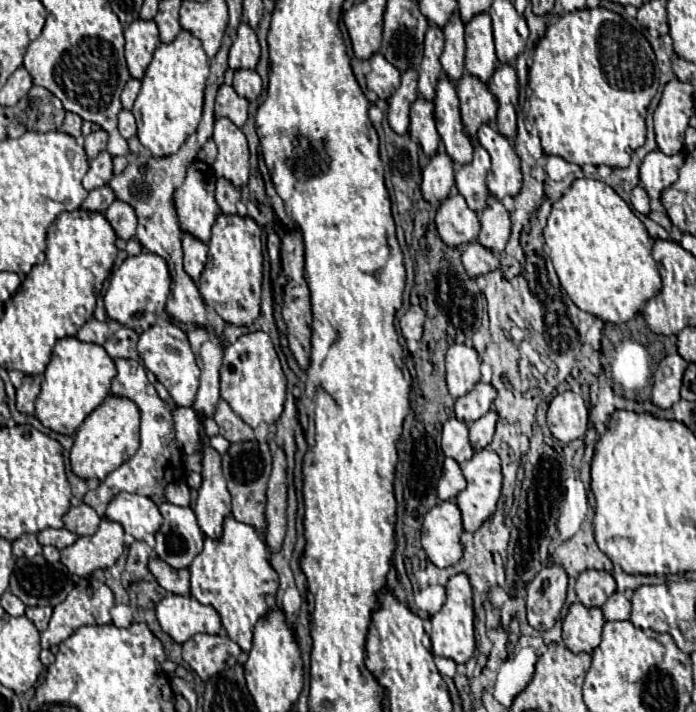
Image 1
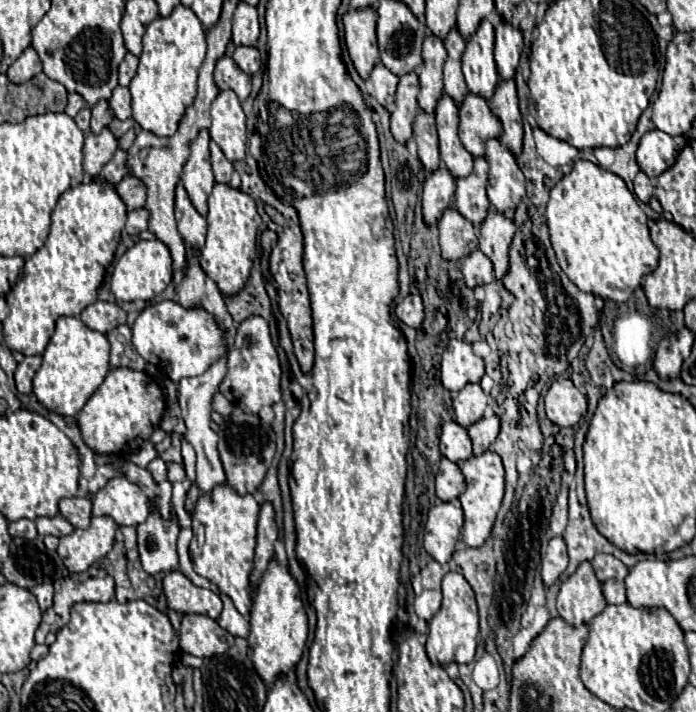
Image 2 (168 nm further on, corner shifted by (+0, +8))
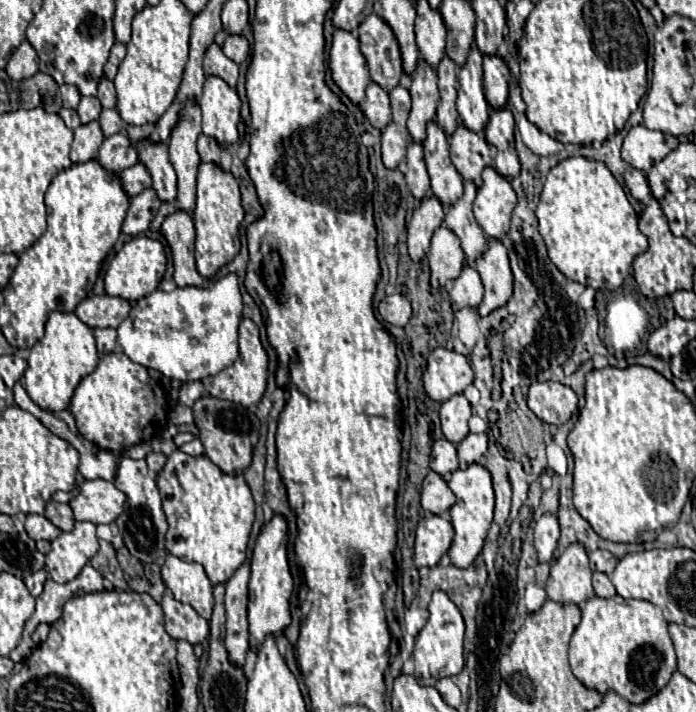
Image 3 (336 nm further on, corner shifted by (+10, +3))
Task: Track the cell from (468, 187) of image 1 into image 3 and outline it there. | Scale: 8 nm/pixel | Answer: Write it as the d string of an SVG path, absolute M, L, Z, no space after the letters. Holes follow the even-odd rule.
M464 183L464 195L446 211L446 225L456 233L460 239L460 247L466 257L466 265L472 265L476 257L480 257L488 245L480 225L472 213L472 201L476 197L474 183Z

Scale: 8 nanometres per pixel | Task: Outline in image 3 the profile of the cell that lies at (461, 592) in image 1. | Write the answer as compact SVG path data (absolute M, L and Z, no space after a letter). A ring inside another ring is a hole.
M436 591L432 595L428 611L430 611L428 623L416 637L416 649L414 649L412 657L414 657L414 665L416 665L416 673L414 673L416 681L420 685L434 687L440 679L454 677L464 667L464 649L462 649L464 621L462 621L458 607L448 599L448 595L444 591Z

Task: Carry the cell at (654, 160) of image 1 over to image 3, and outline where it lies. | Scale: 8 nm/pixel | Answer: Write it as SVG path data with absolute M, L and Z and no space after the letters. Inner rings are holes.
M636 125L624 137L622 159L640 171L648 171L654 163L662 161L676 145L676 137Z

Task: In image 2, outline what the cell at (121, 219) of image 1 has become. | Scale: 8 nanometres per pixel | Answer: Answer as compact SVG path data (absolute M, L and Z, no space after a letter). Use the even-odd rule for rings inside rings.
M126 176L126 178L116 186L116 192L120 194L120 198L122 198L122 202L126 204L126 210L128 210L128 212L140 210L142 204L146 202L146 188L144 188L144 184L142 184L138 178Z

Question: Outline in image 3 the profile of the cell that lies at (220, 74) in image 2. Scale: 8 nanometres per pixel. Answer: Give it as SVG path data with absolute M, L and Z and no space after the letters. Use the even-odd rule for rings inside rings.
M212 43L208 49L206 49L206 55L204 55L204 73L206 75L218 75L222 77L228 85L236 87L236 79L238 79L238 65L228 59L224 53L222 53L222 47Z

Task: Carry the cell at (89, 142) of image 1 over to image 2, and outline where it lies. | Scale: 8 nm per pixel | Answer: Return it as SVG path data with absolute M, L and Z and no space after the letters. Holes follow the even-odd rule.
M102 100L92 108L92 122L90 122L90 132L98 134L102 132L102 128L106 128L112 122L114 114L110 112L110 106Z

